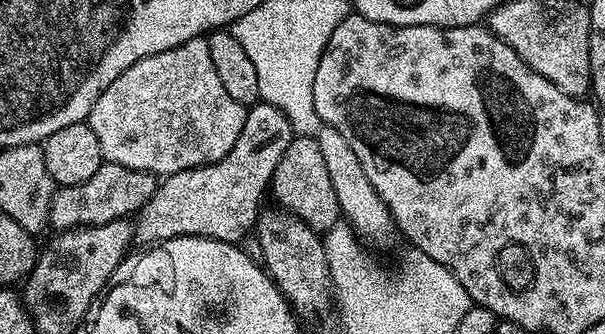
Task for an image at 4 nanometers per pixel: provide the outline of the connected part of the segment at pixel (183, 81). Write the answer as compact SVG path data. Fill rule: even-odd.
M208 39L188 40L171 50L151 54L135 66L123 70L95 102L87 123L99 138L99 150L108 163L127 166L131 170L152 172L158 178L175 174L179 170L198 168L219 162L235 146L245 125L246 105L235 102L211 62Z

